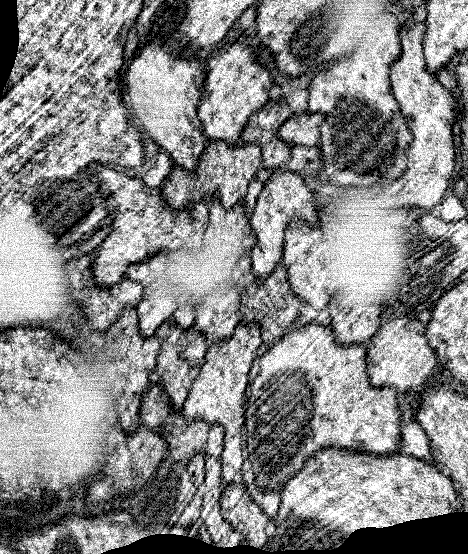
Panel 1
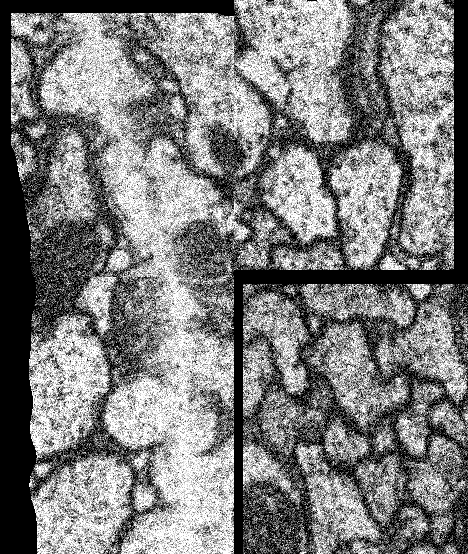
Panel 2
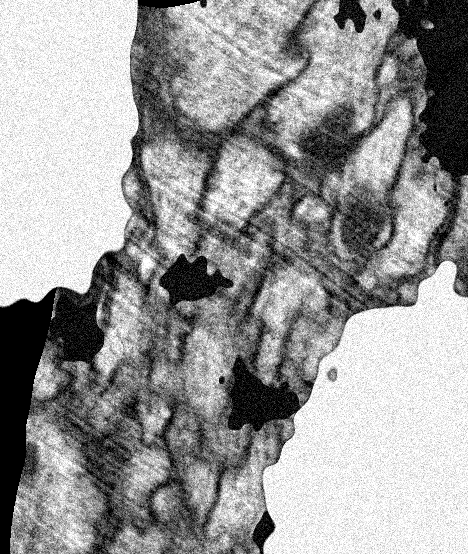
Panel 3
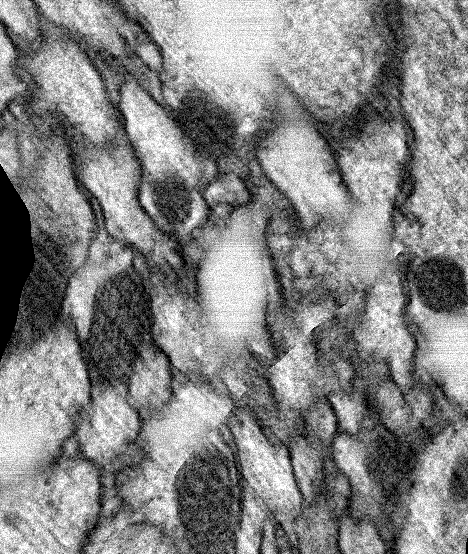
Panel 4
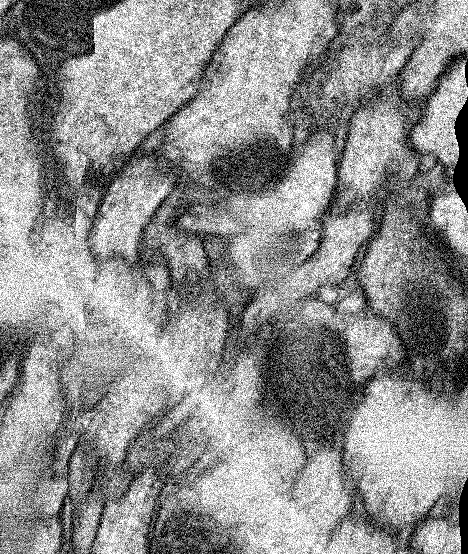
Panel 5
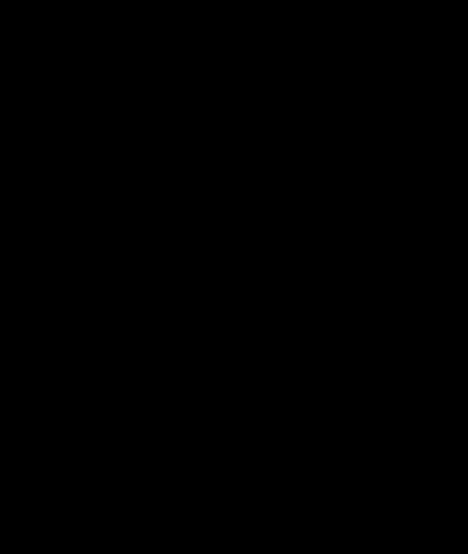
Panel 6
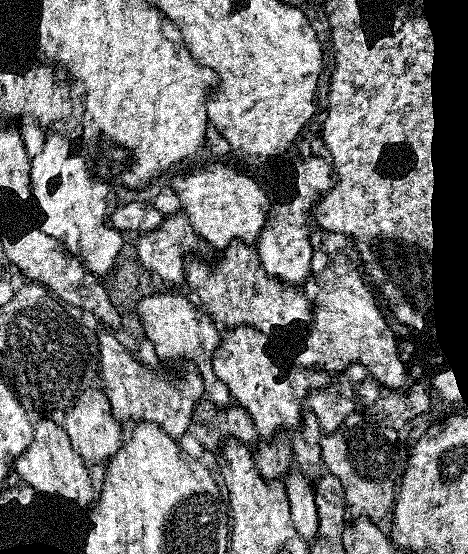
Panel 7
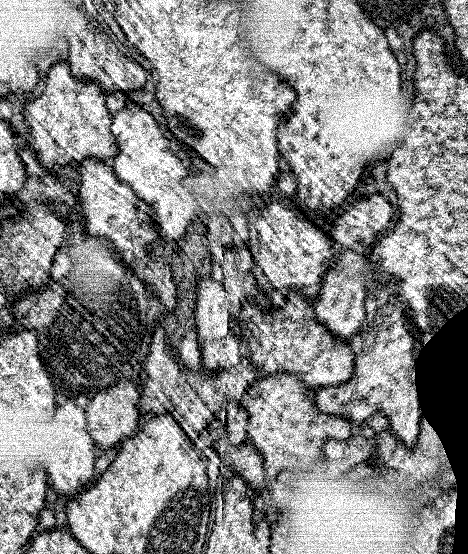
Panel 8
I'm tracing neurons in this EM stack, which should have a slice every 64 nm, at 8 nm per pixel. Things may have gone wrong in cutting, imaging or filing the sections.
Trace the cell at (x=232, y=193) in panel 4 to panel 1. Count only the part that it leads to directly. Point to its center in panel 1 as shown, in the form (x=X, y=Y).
(x=304, y=130)

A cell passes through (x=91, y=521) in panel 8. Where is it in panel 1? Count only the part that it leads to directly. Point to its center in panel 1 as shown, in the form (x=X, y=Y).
(x=308, y=395)

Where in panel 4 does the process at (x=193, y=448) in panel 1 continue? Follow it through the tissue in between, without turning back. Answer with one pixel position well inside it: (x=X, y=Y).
(x=315, y=531)

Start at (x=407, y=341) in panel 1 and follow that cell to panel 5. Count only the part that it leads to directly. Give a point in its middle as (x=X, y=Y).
(x=323, y=499)

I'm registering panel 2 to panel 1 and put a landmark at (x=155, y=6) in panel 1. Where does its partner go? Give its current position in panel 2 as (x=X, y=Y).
(x=365, y=90)

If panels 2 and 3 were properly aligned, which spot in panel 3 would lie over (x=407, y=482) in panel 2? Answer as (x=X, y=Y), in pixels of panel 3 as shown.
(x=170, y=460)

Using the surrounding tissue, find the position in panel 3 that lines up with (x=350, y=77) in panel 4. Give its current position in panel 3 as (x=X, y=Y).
(x=182, y=104)

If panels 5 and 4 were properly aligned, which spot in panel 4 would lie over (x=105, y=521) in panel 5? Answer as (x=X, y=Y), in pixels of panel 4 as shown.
(x=287, y=472)

